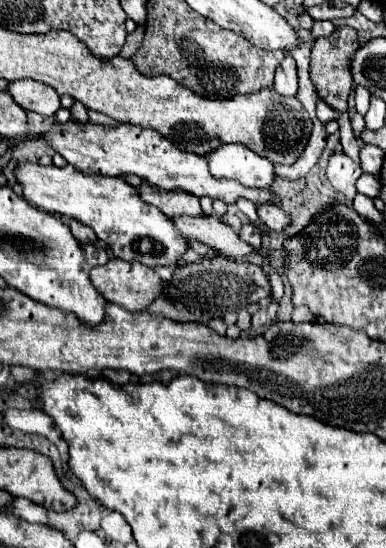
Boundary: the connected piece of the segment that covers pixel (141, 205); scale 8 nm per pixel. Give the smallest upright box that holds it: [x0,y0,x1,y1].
[16,164,188,268]

